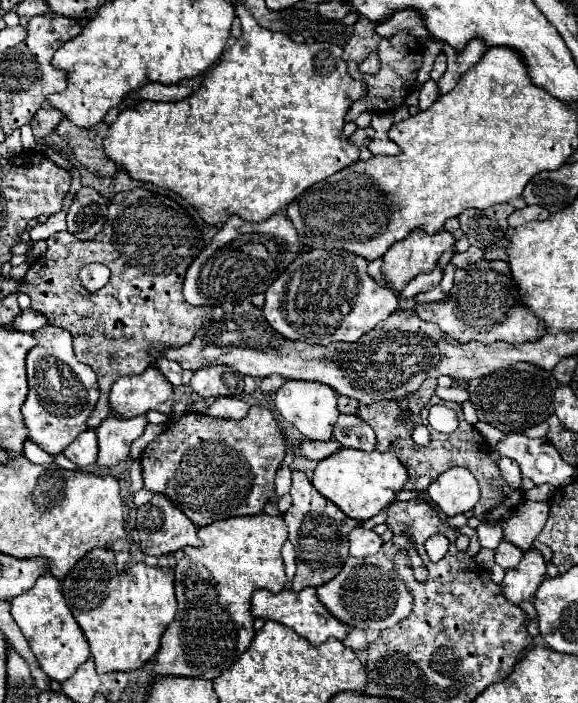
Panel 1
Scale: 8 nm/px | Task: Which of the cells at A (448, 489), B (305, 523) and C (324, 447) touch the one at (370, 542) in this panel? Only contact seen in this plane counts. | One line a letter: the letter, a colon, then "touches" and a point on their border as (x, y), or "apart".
A: apart
B: touches (347, 538)
C: apart

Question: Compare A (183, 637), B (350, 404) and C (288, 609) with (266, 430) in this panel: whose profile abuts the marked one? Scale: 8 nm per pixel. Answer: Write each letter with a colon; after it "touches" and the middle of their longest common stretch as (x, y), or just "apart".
A: touches (228, 518)
B: apart
C: apart

